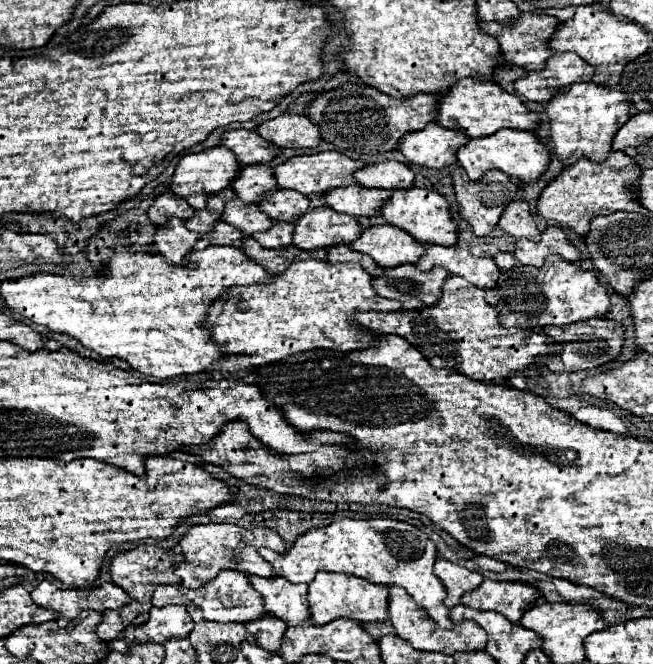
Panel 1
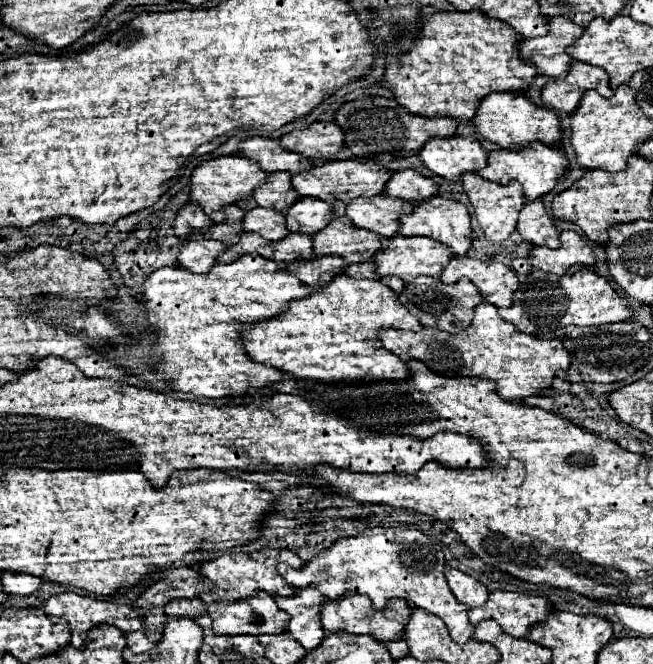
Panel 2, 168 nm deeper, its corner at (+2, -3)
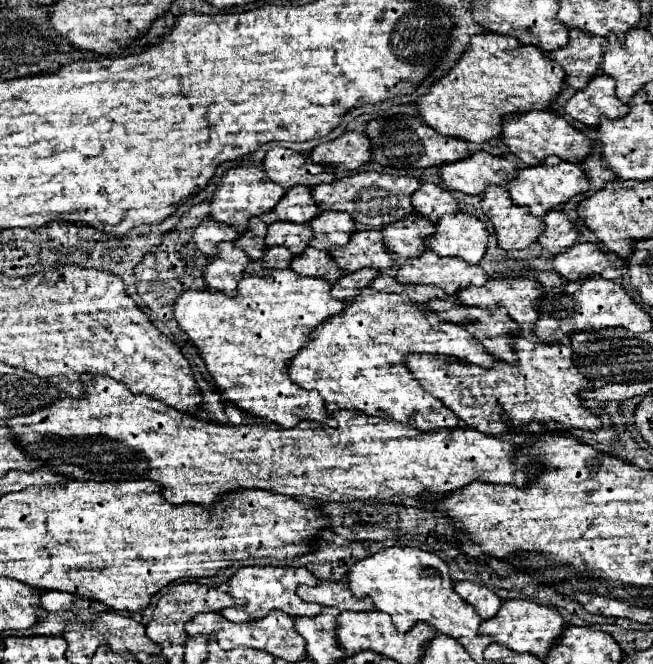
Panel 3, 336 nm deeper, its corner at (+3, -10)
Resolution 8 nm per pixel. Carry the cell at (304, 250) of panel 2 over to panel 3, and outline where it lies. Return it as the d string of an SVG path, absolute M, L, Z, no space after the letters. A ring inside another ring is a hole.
M312 246L306 248L306 254L294 256L294 262L290 262L290 270L296 274L304 276L314 276L314 278L324 278L324 280L334 280L334 274L338 272L336 262L332 262L330 254L324 250L316 250Z

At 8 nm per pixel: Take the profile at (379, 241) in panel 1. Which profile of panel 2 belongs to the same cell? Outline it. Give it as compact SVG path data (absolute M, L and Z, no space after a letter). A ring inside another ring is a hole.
M403 237L389 239L389 247L379 251L373 259L377 263L377 275L397 275L405 283L419 275L439 279L445 263L453 253L443 243L429 237Z

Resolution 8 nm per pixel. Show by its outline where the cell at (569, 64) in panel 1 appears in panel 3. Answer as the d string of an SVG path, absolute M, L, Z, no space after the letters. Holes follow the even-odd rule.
M596 74L596 78L592 76L586 86L566 102L566 114L570 114L578 122L584 122L586 126L596 126L600 116L624 116L628 112L628 106L620 104L614 94L614 86L616 82L612 82L612 78L608 78L606 74Z

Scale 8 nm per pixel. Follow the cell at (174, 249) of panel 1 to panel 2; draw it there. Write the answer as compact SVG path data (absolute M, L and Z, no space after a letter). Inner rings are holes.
M201 235L193 239L185 239L179 251L179 263L191 273L205 273L209 271L209 267L213 267L213 263L217 263L217 255L221 255L225 247L227 247L225 243L205 239Z

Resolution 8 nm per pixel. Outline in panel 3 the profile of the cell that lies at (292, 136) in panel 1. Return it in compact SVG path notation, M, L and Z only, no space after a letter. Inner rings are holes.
M344 132L340 138L322 142L306 156L310 162L320 166L342 166L342 170L356 170L370 162L370 142L366 134Z

